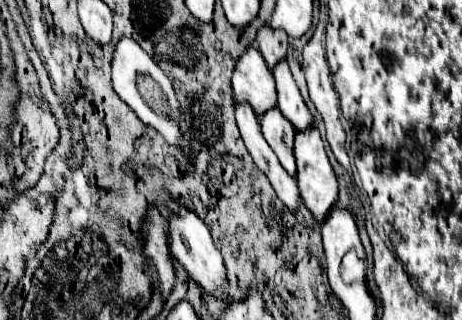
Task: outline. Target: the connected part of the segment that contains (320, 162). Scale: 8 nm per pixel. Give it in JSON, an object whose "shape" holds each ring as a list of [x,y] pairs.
{"shape":[[[308,126],[308,130],[296,132],[294,158],[296,158],[296,166],[298,166],[296,182],[298,182],[298,188],[300,188],[302,202],[308,206],[308,210],[314,214],[314,218],[318,222],[322,222],[326,218],[326,214],[330,212],[330,208],[334,206],[336,198],[338,198],[338,184],[336,184],[334,170],[332,170],[332,166],[328,162],[320,132],[318,132],[316,126]]]}

